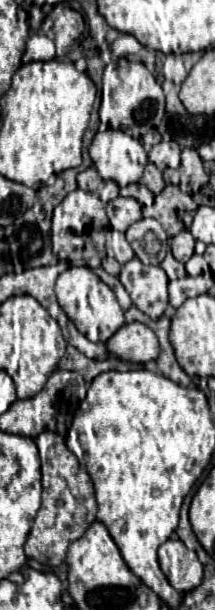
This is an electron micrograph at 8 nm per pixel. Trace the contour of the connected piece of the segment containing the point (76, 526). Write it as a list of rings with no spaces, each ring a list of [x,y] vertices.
[[[46,431],[44,435],[48,437],[48,449],[42,451],[42,507],[24,543],[24,553],[42,565],[58,567],[66,557],[68,545],[80,539],[90,523],[96,521],[96,499],[90,475],[80,467],[76,455],[66,447],[64,439],[52,431]]]

